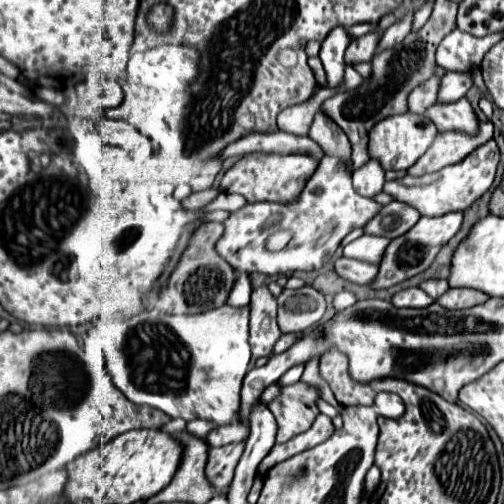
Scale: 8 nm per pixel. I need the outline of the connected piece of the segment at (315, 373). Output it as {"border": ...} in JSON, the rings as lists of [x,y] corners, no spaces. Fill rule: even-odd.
{"border":[[[313,359],[313,361],[305,364],[300,380],[310,386],[317,387],[321,392],[321,398],[323,400],[334,406],[339,412],[342,411],[343,407],[336,401],[329,385],[319,374],[319,359]]]}

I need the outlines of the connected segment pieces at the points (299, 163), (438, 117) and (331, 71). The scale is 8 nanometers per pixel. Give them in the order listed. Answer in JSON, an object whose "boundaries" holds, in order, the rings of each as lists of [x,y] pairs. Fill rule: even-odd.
{"boundaries":[[[[253,153],[237,161],[221,179],[221,189],[225,193],[239,193],[249,203],[253,201],[279,201],[287,203],[299,197],[307,179],[315,173],[317,161],[309,155],[265,155]]],[[[465,97],[455,103],[435,103],[435,107],[429,107],[425,113],[427,119],[439,127],[439,133],[463,131],[475,135],[475,131],[479,131],[479,119]]],[[[333,27],[325,41],[321,43],[321,53],[319,59],[323,61],[325,73],[327,73],[327,87],[337,87],[343,79],[343,69],[345,69],[345,49],[351,43],[351,35],[343,27]]]]}

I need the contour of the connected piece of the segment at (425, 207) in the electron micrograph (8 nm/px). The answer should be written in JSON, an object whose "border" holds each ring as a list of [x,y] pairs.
{"border":[[[489,139],[487,143],[479,145],[471,155],[467,155],[463,161],[459,161],[455,165],[447,165],[445,169],[441,169],[437,173],[429,173],[429,175],[421,175],[421,177],[405,175],[403,179],[387,181],[383,191],[393,195],[397,201],[417,207],[419,213],[427,215],[427,217],[439,217],[439,215],[445,215],[451,211],[465,211],[479,197],[483,197],[483,193],[487,193],[493,187],[495,177],[497,177],[499,159],[501,159],[499,147],[493,139]]]}

